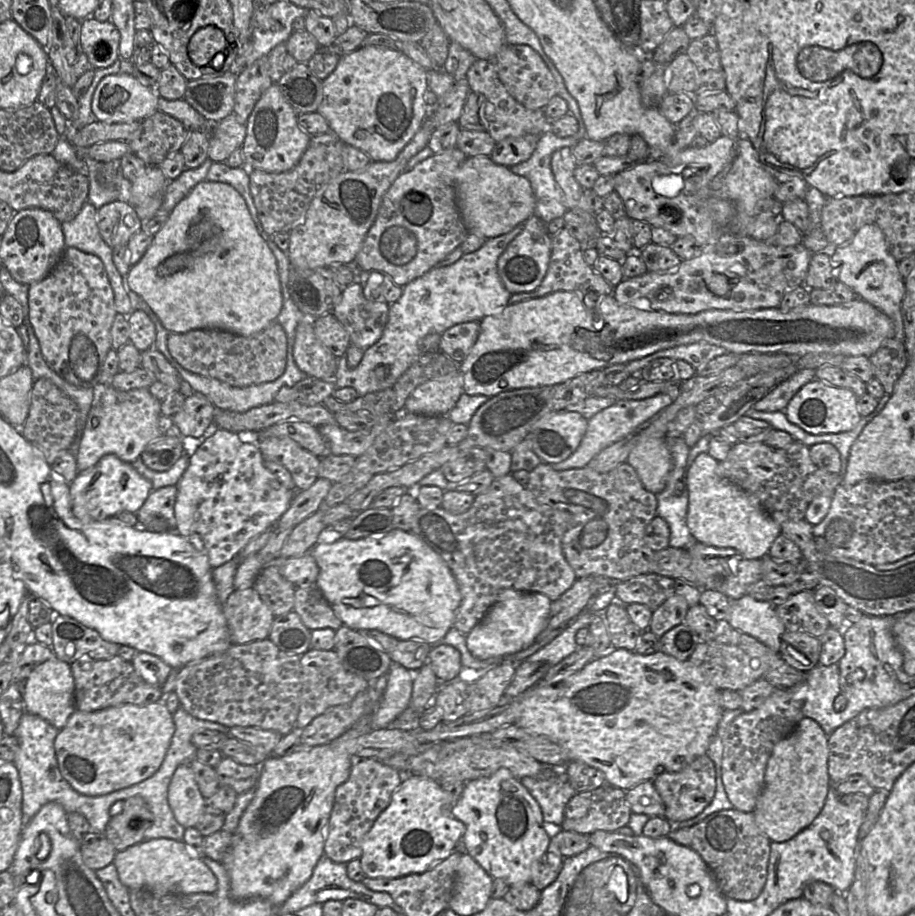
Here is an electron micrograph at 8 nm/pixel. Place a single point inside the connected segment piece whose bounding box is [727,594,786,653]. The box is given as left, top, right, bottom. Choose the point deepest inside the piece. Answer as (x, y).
(758, 619)

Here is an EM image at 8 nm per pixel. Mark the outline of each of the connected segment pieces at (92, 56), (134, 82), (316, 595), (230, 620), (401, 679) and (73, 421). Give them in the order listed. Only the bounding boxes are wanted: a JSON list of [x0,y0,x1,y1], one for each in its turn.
[[80,16,120,69],[91,73,158,123],[293,585,343,631],[222,586,275,644],[371,663,418,730],[22,378,78,465]]

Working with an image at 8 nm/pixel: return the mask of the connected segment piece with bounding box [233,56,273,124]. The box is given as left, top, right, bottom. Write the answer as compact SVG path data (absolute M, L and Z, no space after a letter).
M267 56L256 60L237 75L233 113L239 123L246 124L255 104L272 83Z

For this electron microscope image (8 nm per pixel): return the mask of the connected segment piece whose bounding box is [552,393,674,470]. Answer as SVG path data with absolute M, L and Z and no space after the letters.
M665 393L641 400L618 400L614 405L598 412L588 420L587 431L576 451L564 461L552 464L552 467L555 470L586 467L601 450L619 440L623 440L644 422L673 402L671 397Z

